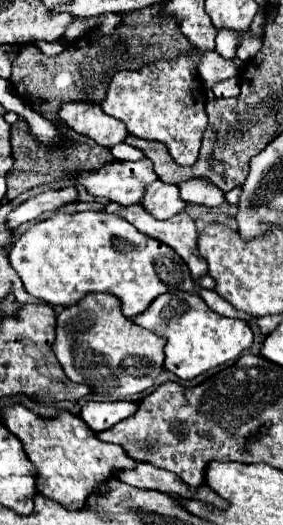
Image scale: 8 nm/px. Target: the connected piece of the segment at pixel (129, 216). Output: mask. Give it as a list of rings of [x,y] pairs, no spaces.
[[[108,203],[106,211],[124,217],[140,233],[144,233],[144,235],[148,235],[148,237],[176,249],[176,253],[190,267],[190,273],[192,273],[194,279],[198,279],[200,275],[204,275],[208,271],[206,261],[200,257],[200,253],[196,249],[196,237],[198,237],[196,223],[186,213],[180,213],[176,217],[172,217],[172,219],[160,221],[150,211],[146,211],[142,205],[122,207],[118,203]]]

